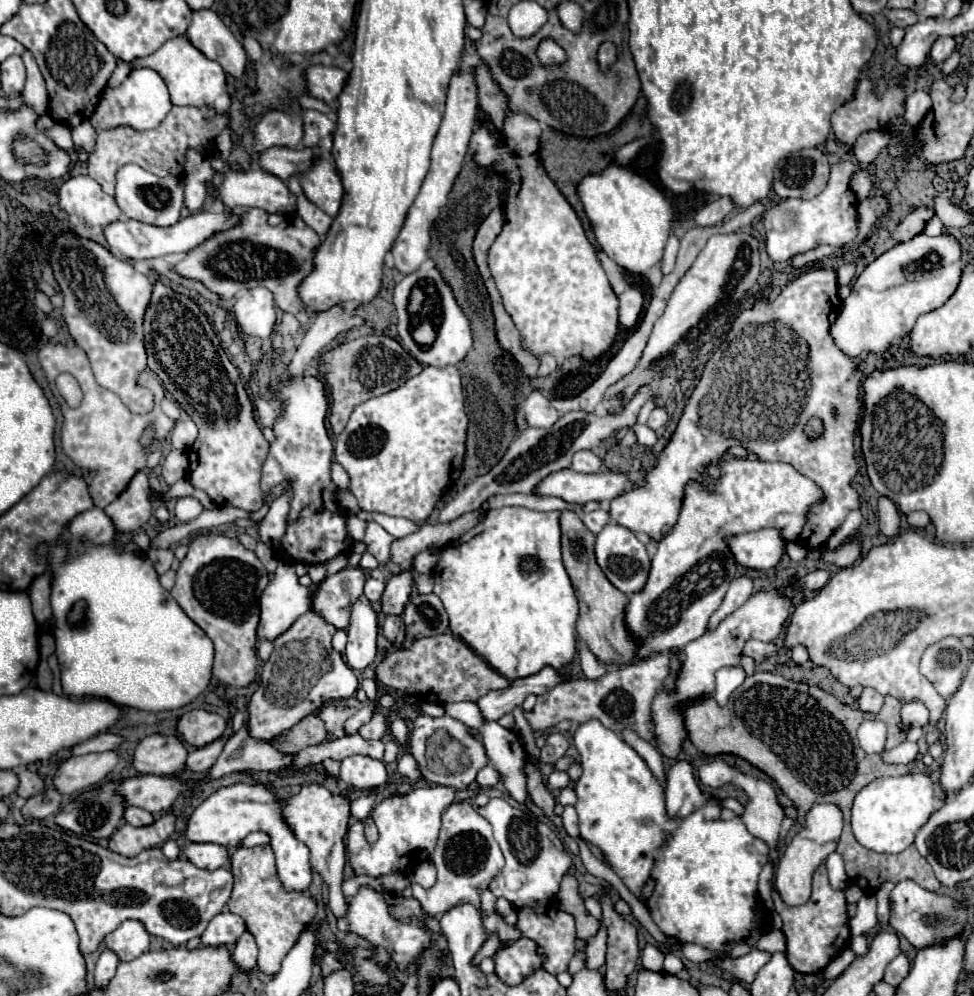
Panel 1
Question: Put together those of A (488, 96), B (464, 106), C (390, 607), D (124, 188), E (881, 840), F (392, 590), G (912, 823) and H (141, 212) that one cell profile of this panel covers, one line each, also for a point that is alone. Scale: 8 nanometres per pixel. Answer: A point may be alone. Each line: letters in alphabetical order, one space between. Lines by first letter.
A
B
C F
D H
E G

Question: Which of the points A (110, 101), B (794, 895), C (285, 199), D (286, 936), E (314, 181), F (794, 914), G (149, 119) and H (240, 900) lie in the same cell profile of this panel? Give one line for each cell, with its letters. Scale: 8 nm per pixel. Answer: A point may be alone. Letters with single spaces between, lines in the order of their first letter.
A G
B
C
D H
E
F

